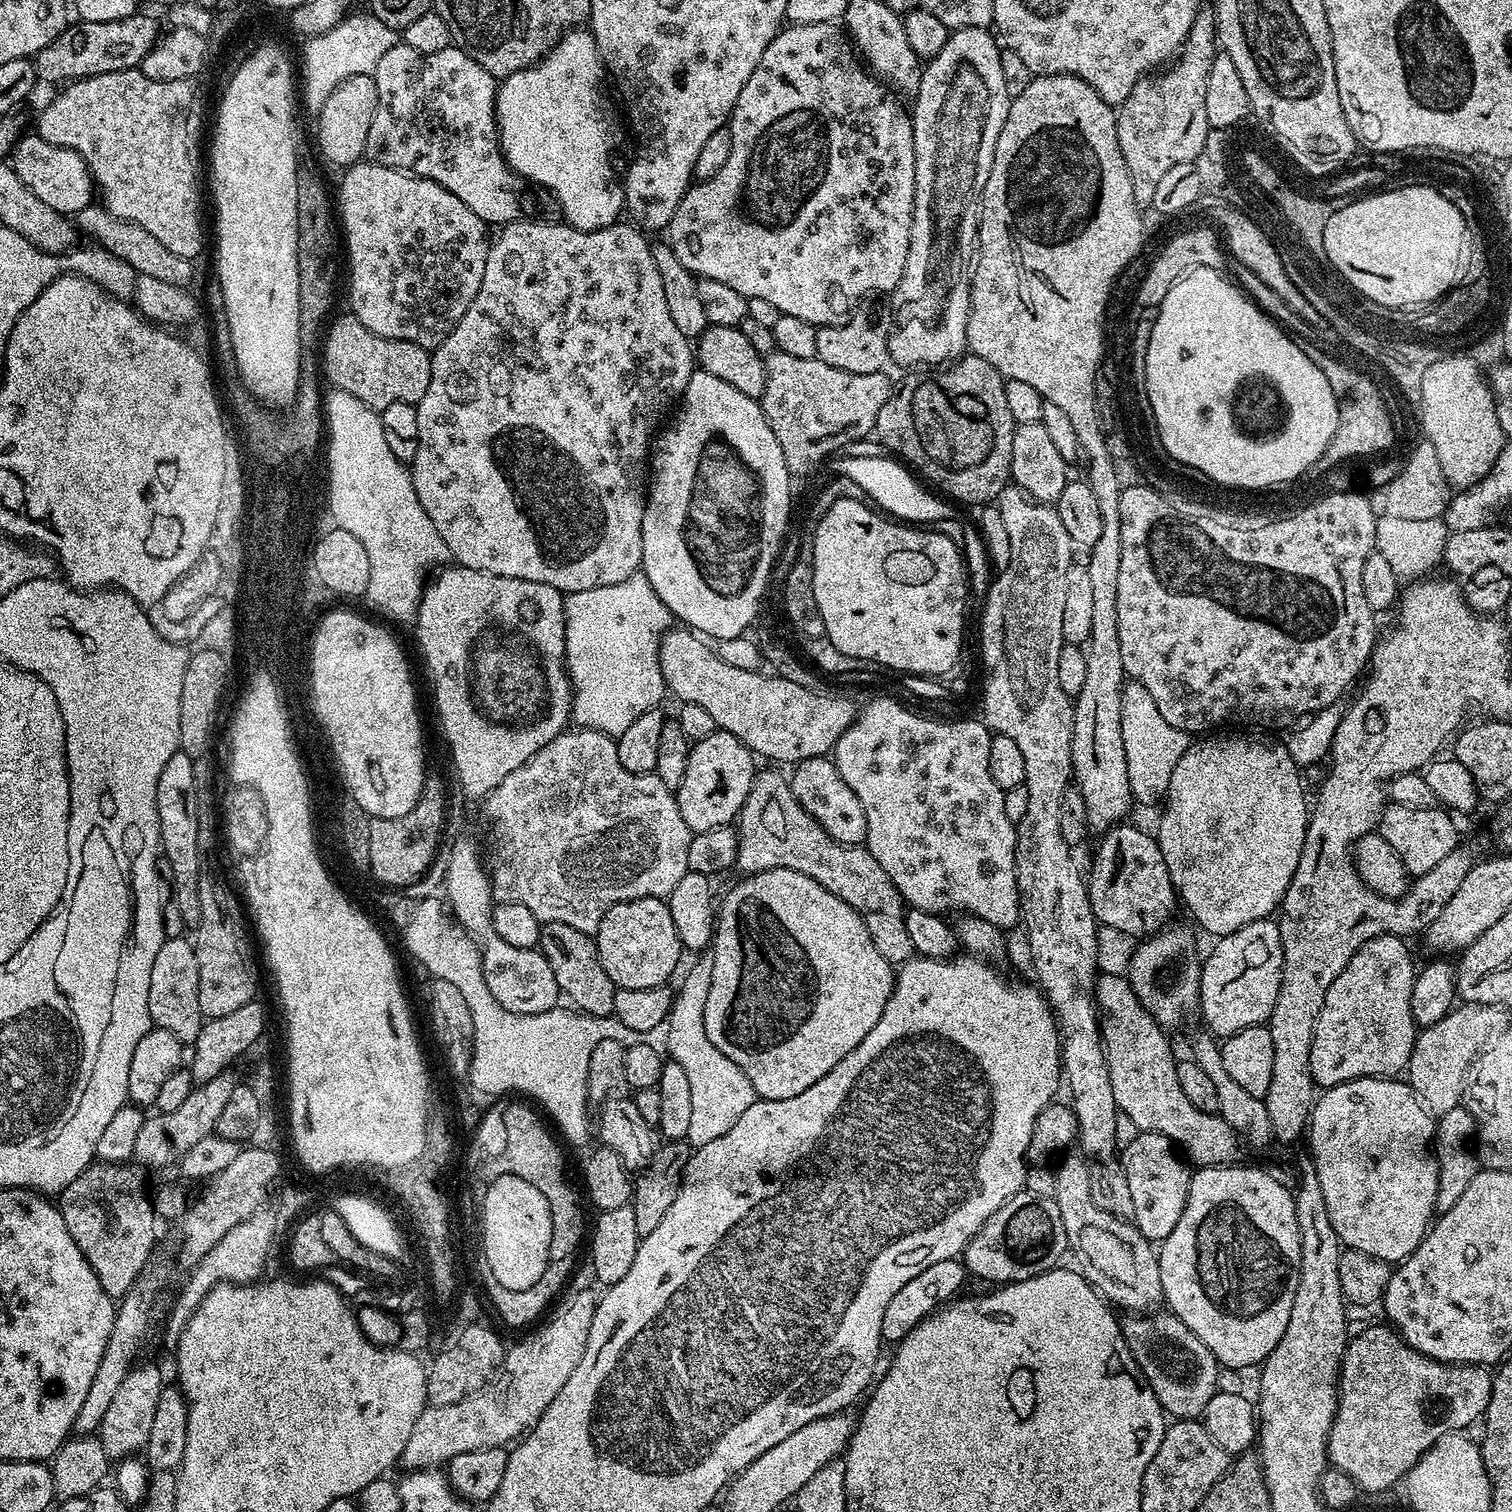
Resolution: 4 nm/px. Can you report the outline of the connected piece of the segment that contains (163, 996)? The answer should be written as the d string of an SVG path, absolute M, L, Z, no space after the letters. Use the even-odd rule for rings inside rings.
M179 936L178 938L166 938L154 958L154 967L150 970L150 1018L153 1025L162 1030L170 1030L174 1038L178 1038L181 1045L192 1046L198 1038L206 1021L202 1014L202 1006L198 1006L198 954L195 943L191 939Z

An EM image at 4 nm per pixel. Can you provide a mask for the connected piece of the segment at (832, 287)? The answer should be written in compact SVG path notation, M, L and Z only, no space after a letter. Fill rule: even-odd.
M839 23L830 24L793 24L781 27L776 36L766 46L754 74L750 74L750 82L742 86L742 94L738 94L738 102L734 106L730 117L730 131L732 134L732 145L730 146L730 158L726 158L726 166L714 174L712 180L701 180L693 183L688 189L688 193L678 202L678 210L674 210L674 218L670 218L666 229L666 243L674 250L678 262L686 266L697 277L705 276L714 278L714 282L726 282L726 286L731 286L733 290L738 290L738 294L748 298L763 298L766 302L771 302L773 306L778 306L778 310L785 316L794 318L806 318L806 322L823 326L826 324L841 323L844 307L847 306L848 300L856 300L859 296L864 296L867 292L885 292L891 294L896 291L898 282L902 278L902 270L906 270L906 254L910 254L910 226L912 225L912 211L914 210L914 190L916 189L916 155L914 154L914 134L912 133L911 115L903 108L897 97L877 77L873 76L871 71L862 63L851 39L846 35L845 29Z

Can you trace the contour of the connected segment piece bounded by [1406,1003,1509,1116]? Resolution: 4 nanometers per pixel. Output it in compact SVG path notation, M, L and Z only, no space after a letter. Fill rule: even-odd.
M1461 1003L1434 1022L1434 1026L1419 1029L1414 1050L1408 1059L1406 1080L1429 1112L1439 1116L1461 1103L1470 1076L1468 1067L1475 1060L1477 1063L1489 1041L1505 1027L1507 1015L1509 1013L1503 1007L1494 1004Z

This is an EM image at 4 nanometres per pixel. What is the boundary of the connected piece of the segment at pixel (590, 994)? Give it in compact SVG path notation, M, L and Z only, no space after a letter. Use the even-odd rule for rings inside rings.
M562 922L541 923L538 951L546 958L550 970L554 970L554 982L558 982L561 993L569 996L579 1011L587 1012L589 1016L612 1015L617 986L606 970L602 970L596 941L589 933L574 930L574 926L566 926Z

